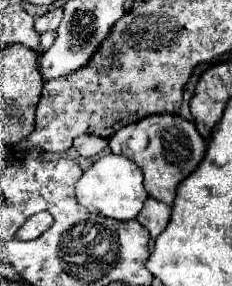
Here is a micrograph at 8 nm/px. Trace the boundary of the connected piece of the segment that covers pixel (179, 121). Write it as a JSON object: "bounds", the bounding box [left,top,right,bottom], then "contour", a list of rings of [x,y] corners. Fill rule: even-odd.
{"bounds":[110,114,206,204],"contour":[[[154,114],[154,116],[146,116],[138,124],[128,124],[122,130],[118,130],[110,138],[110,150],[112,150],[112,154],[120,154],[120,156],[126,156],[136,162],[136,166],[144,174],[144,188],[146,188],[148,196],[152,196],[160,202],[172,204],[178,182],[184,180],[202,160],[204,150],[206,150],[206,140],[198,134],[196,126],[188,120],[184,120],[180,114]],[[136,130],[144,132],[148,138],[146,146],[142,150],[134,150],[130,146],[130,140]]]}

